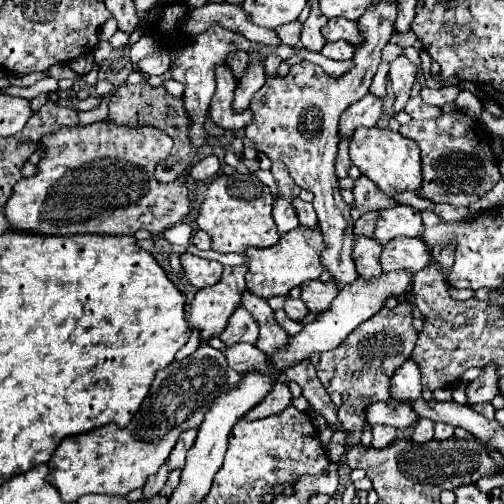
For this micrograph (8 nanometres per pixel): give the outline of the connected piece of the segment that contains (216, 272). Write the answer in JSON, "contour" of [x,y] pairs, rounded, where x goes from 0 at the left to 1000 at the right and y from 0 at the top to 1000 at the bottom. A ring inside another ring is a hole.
{"contour":[[[365,500],[357,508],[357,516],[361,516],[365,548],[369,548],[373,563],[381,563],[385,571],[401,575],[401,571],[421,567],[437,556],[437,544],[440,544],[440,524],[437,520],[397,512],[381,500]]]}

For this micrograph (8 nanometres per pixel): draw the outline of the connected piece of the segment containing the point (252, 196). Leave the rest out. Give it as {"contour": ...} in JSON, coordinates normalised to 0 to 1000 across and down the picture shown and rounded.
{"contour":[[[460,345],[433,349],[413,365],[409,393],[397,409],[397,425],[389,444],[421,472],[421,496],[429,500],[464,500],[488,504],[488,492],[532,492],[544,488],[556,468],[548,460],[548,444],[540,433],[544,393],[536,373],[524,369],[500,345]]]}

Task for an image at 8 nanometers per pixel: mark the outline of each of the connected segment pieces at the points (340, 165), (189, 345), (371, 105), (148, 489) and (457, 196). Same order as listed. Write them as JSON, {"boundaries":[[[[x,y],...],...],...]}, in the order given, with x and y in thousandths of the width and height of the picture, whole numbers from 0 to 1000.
{"boundaries":[[[[679,274],[675,286],[671,286],[671,310],[667,310],[667,345],[671,345],[671,353],[687,353],[690,337],[698,329],[694,310],[690,310],[690,286],[694,286],[694,274]]],[[[381,651],[381,667],[377,667],[377,675],[369,679],[369,687],[349,702],[349,714],[361,714],[361,710],[369,710],[369,706],[377,706],[393,687],[401,683],[401,667],[397,667],[397,655],[389,655],[389,651]]],[[[730,183],[718,198],[710,198],[706,206],[683,218],[675,234],[675,270],[698,270],[698,262],[710,250],[726,250],[726,254],[746,250],[758,226],[762,226],[758,194]]],[[[325,917],[325,921],[313,929],[313,937],[310,937],[306,944],[298,944],[298,952],[290,956],[290,964],[286,964],[286,984],[306,984],[310,976],[317,976],[317,972],[325,968],[325,956],[329,956],[333,940],[337,940],[337,925],[333,925],[333,917]]],[[[893,222],[865,238],[817,238],[794,250],[794,266],[817,274],[833,290],[837,310],[837,373],[833,393],[857,397],[865,405],[885,401],[897,409],[929,409],[956,393],[992,357],[988,317],[972,298],[972,266],[956,254],[952,238]]]]}

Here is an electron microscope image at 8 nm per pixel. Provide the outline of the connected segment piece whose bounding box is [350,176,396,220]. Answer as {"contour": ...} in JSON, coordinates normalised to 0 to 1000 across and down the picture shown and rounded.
{"contour":[[[714,349],[702,365],[702,409],[698,409],[698,437],[710,437],[718,425],[734,421],[734,417],[758,417],[758,413],[774,413],[786,401],[774,397],[758,377],[750,377],[750,369],[738,357],[726,357],[726,349]]]}

